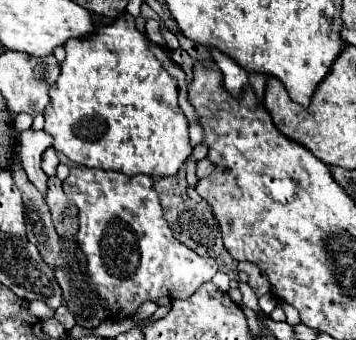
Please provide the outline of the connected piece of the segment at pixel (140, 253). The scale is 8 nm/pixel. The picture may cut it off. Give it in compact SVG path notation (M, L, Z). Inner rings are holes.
M73 167L69 177L63 181L65 195L79 207L79 247L87 257L87 269L91 275L91 285L97 289L105 307L115 319L131 317L137 307L145 301L157 301L159 297L185 299L191 297L197 287L211 281L219 271L217 259L197 255L193 249L183 245L173 237L171 227L163 217L163 207L159 195L153 189L153 179L149 175L127 177L117 171L101 171L89 167Z

